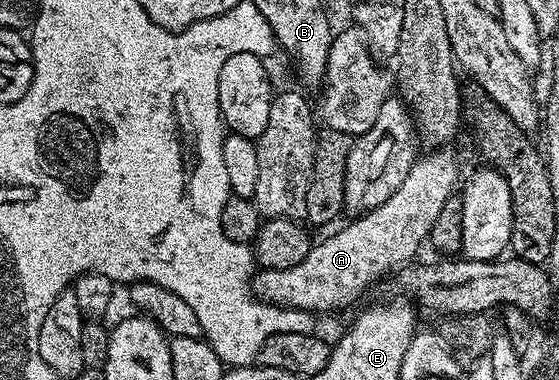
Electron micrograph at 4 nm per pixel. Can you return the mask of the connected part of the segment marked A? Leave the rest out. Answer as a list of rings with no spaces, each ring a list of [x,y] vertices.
[[[430,150],[427,156],[419,155],[408,176],[401,183],[396,194],[383,205],[370,212],[354,218],[347,228],[339,230],[335,236],[326,236],[322,241],[311,243],[308,258],[297,266],[288,266],[288,270],[255,271],[252,277],[252,291],[257,299],[268,304],[279,304],[282,308],[301,308],[303,312],[319,314],[344,308],[352,303],[369,284],[374,284],[385,272],[393,273],[415,259],[421,244],[425,245],[430,238],[430,231],[440,214],[444,202],[455,195],[454,183],[458,180],[458,164],[450,150]]]

